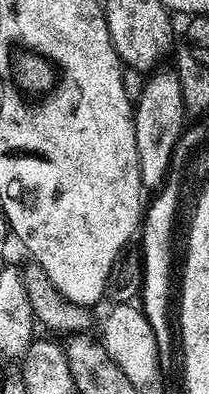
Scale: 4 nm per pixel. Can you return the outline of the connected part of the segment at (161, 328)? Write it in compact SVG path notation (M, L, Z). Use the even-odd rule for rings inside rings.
M162 185L149 208L146 209L142 227L139 232L139 249L141 252L143 266L142 288L139 302L142 312L151 323L155 331L155 351L160 358L160 366L163 370L169 369L175 360L175 342L171 340L169 330L169 284L171 282L171 236L173 234L173 222L179 206L179 199L183 196L183 188ZM141 240L141 242L140 242Z

